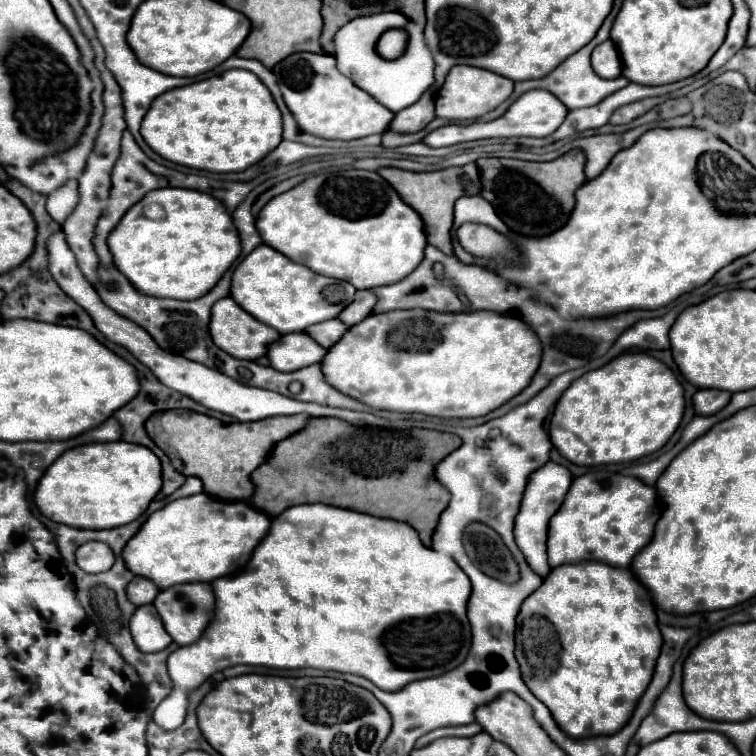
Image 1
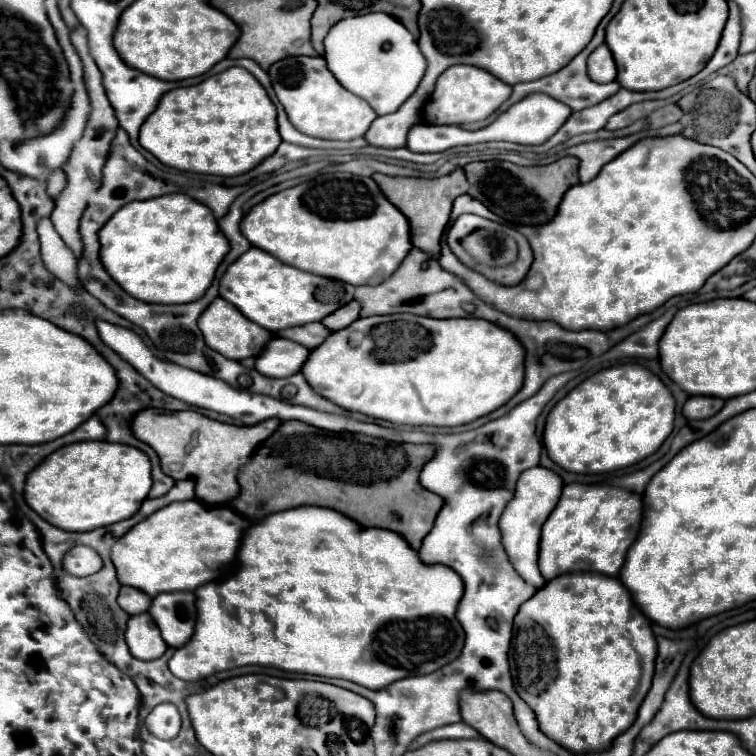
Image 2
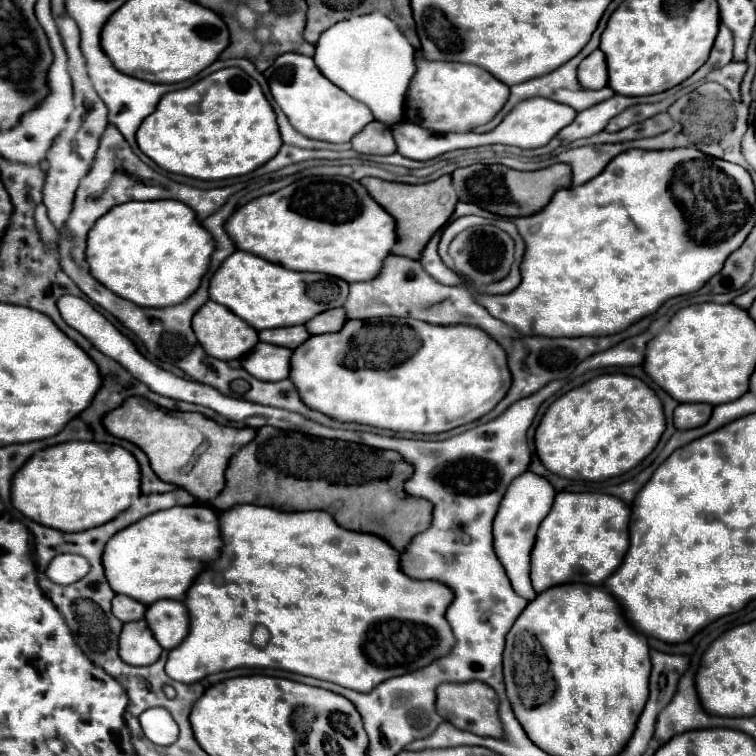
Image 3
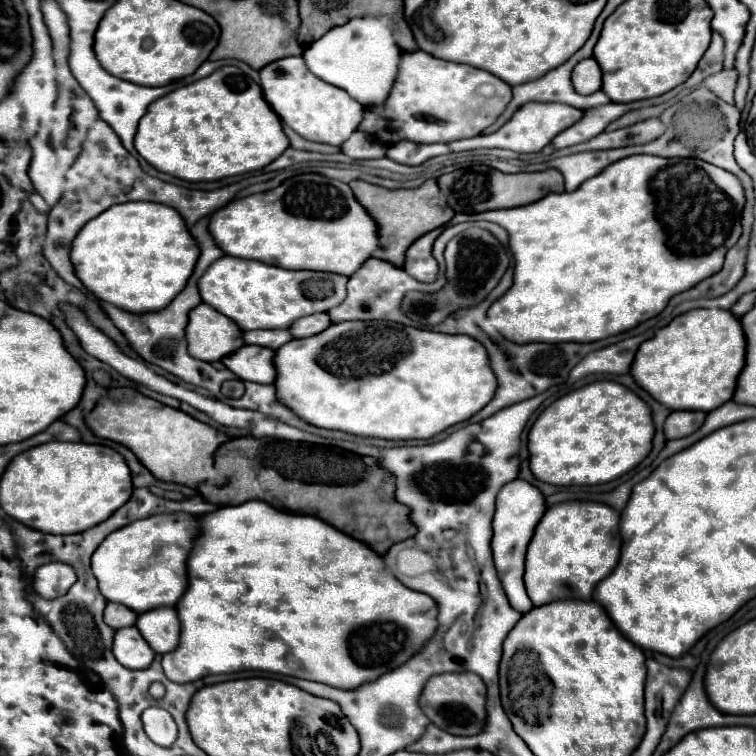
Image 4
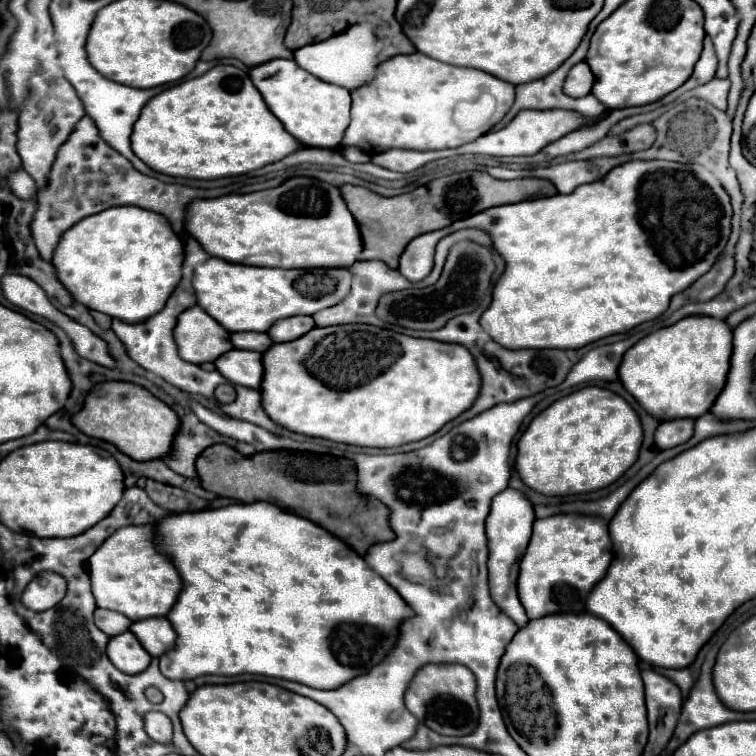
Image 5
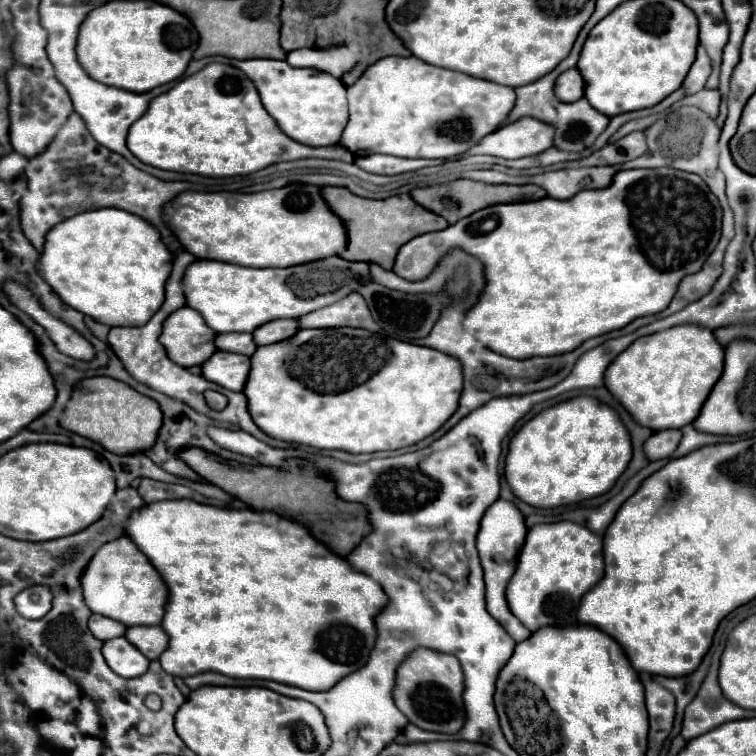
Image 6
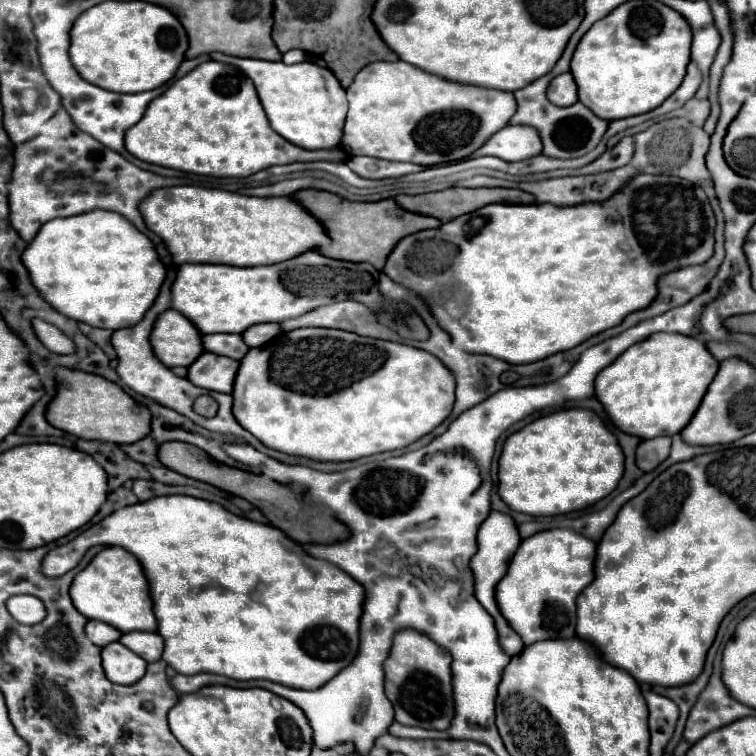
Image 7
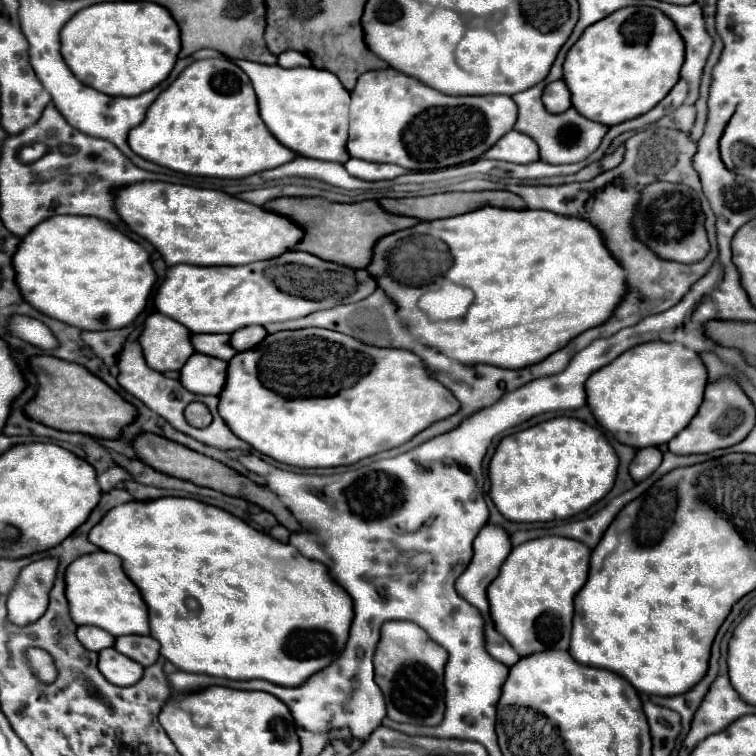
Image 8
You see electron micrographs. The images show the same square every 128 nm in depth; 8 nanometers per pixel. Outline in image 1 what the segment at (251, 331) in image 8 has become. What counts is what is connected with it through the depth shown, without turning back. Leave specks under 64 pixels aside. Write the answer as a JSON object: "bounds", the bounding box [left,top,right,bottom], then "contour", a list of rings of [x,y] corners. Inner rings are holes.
{"bounds":[338,290,376,326],"contour":[[[358,290],[354,302],[348,304],[348,306],[338,314],[338,320],[344,322],[346,326],[354,326],[354,324],[362,322],[362,320],[372,312],[372,306],[374,306],[374,304],[376,304],[376,296],[374,296],[370,290]]]}

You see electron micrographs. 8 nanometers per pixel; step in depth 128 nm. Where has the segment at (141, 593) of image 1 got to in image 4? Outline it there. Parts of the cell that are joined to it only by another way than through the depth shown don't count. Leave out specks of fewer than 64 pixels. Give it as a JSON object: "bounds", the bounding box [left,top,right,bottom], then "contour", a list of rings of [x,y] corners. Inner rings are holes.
{"bounds":[104,602,136,630],"contour":[[[110,602],[106,608],[104,608],[104,622],[114,628],[114,630],[120,630],[120,628],[126,628],[126,626],[134,626],[136,622],[136,612],[128,610],[126,606],[118,606],[114,602]]]}

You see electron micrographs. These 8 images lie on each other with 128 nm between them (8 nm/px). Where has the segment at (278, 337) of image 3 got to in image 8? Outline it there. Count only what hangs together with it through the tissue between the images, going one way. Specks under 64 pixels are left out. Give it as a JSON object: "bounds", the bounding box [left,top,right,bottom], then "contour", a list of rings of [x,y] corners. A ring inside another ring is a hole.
{"bounds":[192,334,236,360],"contour":[[[192,334],[192,346],[194,352],[206,354],[206,356],[214,356],[220,360],[230,360],[236,350],[232,350],[228,346],[228,334]]]}

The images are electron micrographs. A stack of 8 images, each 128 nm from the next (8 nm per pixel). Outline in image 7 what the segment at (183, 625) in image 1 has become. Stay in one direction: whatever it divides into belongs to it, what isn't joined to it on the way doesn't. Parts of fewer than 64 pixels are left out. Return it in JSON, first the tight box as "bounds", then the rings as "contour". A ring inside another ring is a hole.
{"bounds":[120,632,164,662],"contour":[[[132,632],[132,634],[122,634],[120,642],[130,648],[132,652],[136,652],[140,658],[144,658],[146,662],[156,662],[162,656],[164,650],[164,642],[160,638],[160,634],[156,632]]]}

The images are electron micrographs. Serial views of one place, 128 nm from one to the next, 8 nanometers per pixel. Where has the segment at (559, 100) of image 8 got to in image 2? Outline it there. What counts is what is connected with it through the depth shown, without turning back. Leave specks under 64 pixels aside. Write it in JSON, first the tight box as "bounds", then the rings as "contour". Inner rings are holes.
{"bounds":[588,44,616,82],"contour":[[[606,44],[598,46],[590,58],[588,58],[588,76],[594,80],[594,82],[612,82],[616,78],[616,64],[614,64],[614,58],[612,58],[612,52],[608,50]]]}

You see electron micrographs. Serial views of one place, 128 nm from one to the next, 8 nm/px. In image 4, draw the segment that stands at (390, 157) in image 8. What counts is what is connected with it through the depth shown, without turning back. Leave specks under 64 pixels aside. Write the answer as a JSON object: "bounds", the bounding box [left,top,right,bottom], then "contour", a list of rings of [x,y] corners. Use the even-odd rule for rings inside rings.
{"bounds":[358,50,512,146],"contour":[[[422,50],[404,52],[398,62],[398,74],[388,98],[382,104],[366,106],[358,130],[372,136],[384,146],[394,146],[402,140],[410,140],[416,144],[454,142],[478,136],[486,126],[490,126],[498,118],[498,114],[504,112],[510,100],[512,88],[494,74],[488,74],[468,64],[438,60]],[[482,84],[490,84],[494,88],[494,98],[490,98],[488,102],[486,118],[476,116],[468,122],[464,118],[464,110],[476,106],[476,88]]]}

